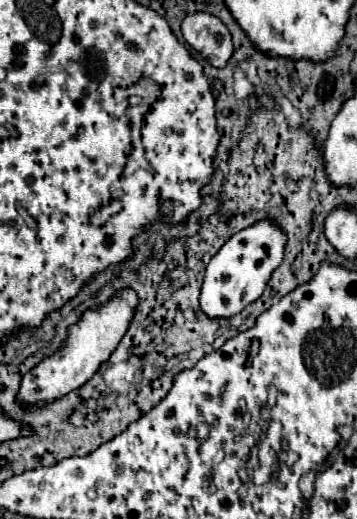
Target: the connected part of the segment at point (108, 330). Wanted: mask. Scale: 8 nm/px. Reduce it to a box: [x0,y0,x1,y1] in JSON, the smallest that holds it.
[18,288,138,404]

